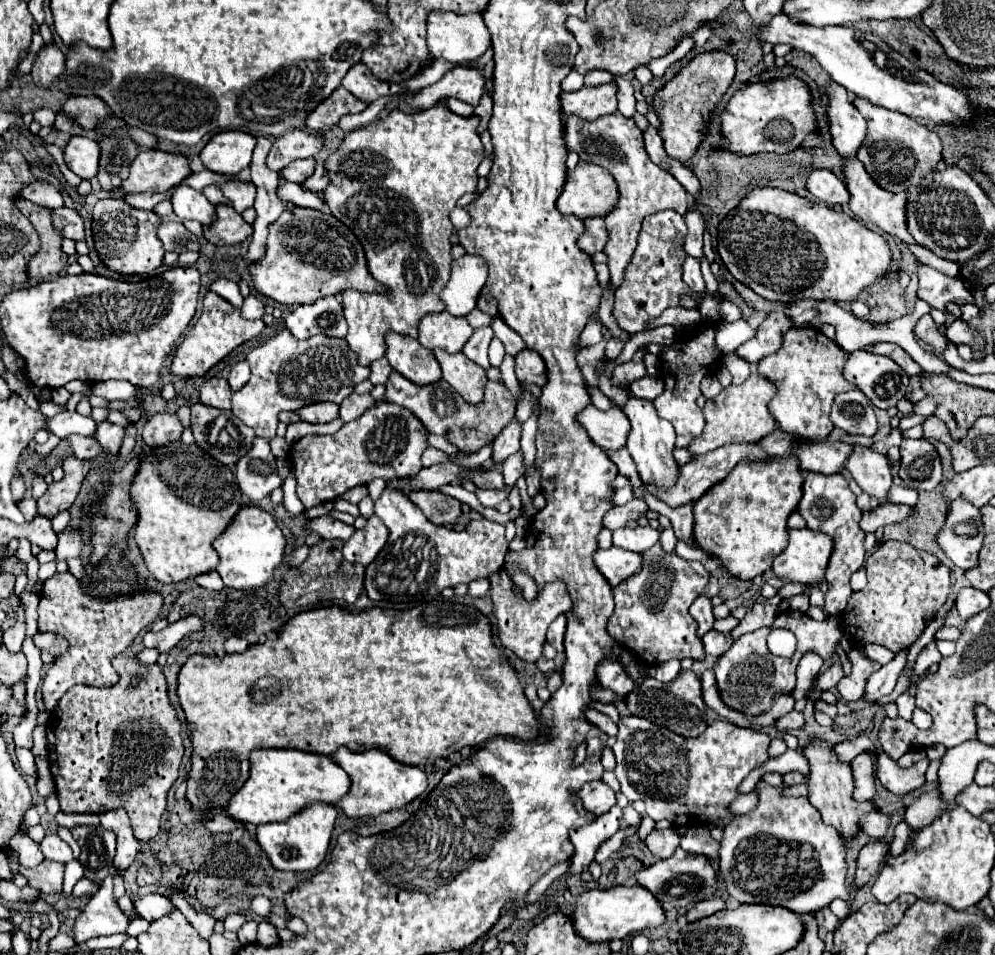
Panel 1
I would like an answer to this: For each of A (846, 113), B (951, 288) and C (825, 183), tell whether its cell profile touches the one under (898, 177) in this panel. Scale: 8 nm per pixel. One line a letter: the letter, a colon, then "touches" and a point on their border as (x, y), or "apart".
A: touches (866, 125)
B: apart
C: apart

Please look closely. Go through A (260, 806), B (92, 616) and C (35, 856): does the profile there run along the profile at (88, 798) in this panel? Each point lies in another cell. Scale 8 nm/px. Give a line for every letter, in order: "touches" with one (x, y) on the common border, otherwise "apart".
A: apart
B: touches (92, 685)
C: apart

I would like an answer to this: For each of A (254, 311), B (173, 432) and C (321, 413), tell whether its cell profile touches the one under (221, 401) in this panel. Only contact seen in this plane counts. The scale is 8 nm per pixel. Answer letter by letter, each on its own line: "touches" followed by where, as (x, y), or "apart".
A: apart
B: apart
C: apart

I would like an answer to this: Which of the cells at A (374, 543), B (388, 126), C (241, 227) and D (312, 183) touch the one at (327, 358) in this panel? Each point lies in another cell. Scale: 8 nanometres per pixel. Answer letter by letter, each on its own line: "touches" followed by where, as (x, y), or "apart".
A: apart
B: touches (355, 354)
C: apart
D: apart

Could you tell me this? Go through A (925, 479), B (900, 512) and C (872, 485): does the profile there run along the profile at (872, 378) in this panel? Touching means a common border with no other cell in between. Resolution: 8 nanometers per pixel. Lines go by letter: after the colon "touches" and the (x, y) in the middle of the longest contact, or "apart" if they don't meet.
A: apart
B: apart
C: apart

